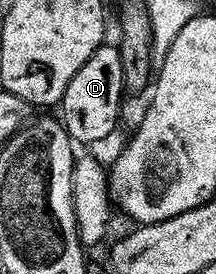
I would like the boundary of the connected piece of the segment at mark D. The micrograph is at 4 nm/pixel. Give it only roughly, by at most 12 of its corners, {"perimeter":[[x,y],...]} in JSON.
{"perimeter":[[119,45],[99,46],[58,107],[73,143],[104,142],[126,91]]}

